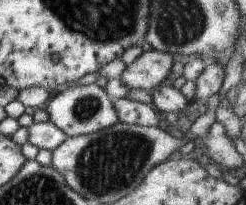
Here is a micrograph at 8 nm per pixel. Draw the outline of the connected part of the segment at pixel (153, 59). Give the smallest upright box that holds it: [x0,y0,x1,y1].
[120,49,174,90]

